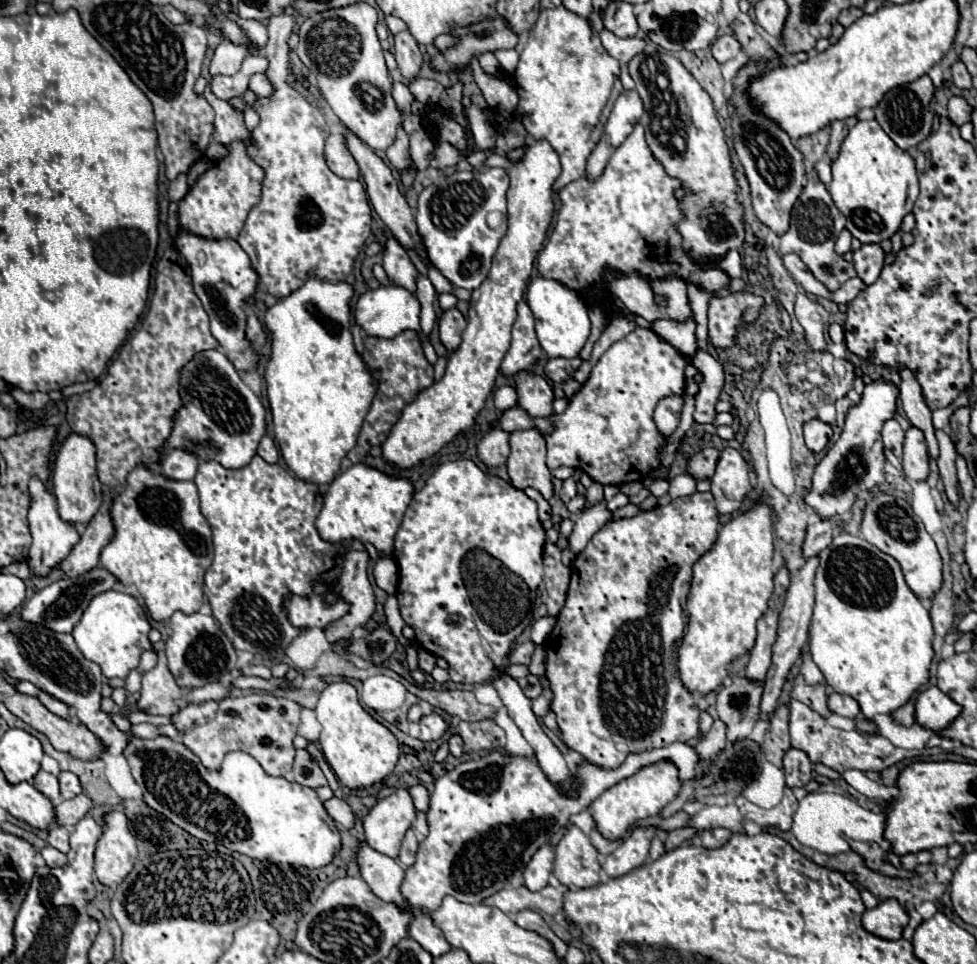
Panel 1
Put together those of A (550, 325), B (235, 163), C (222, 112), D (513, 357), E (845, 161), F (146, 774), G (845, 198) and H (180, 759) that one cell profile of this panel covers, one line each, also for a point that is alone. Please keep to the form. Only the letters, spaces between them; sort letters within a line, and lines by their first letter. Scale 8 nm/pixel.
A
B
C
D
E G
F H

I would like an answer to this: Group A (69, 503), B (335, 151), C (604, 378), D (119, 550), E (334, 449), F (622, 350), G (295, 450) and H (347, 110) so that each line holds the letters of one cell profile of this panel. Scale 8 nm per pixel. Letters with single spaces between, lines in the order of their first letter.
A
B
C F
D
E G
H

